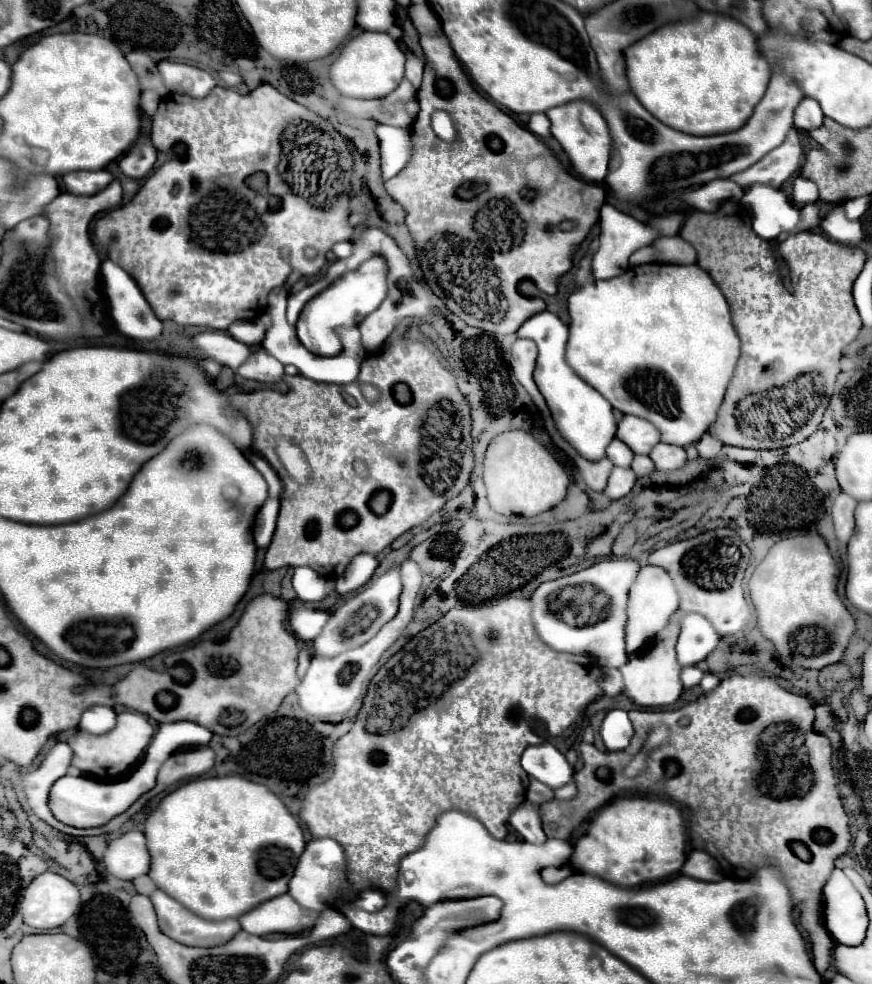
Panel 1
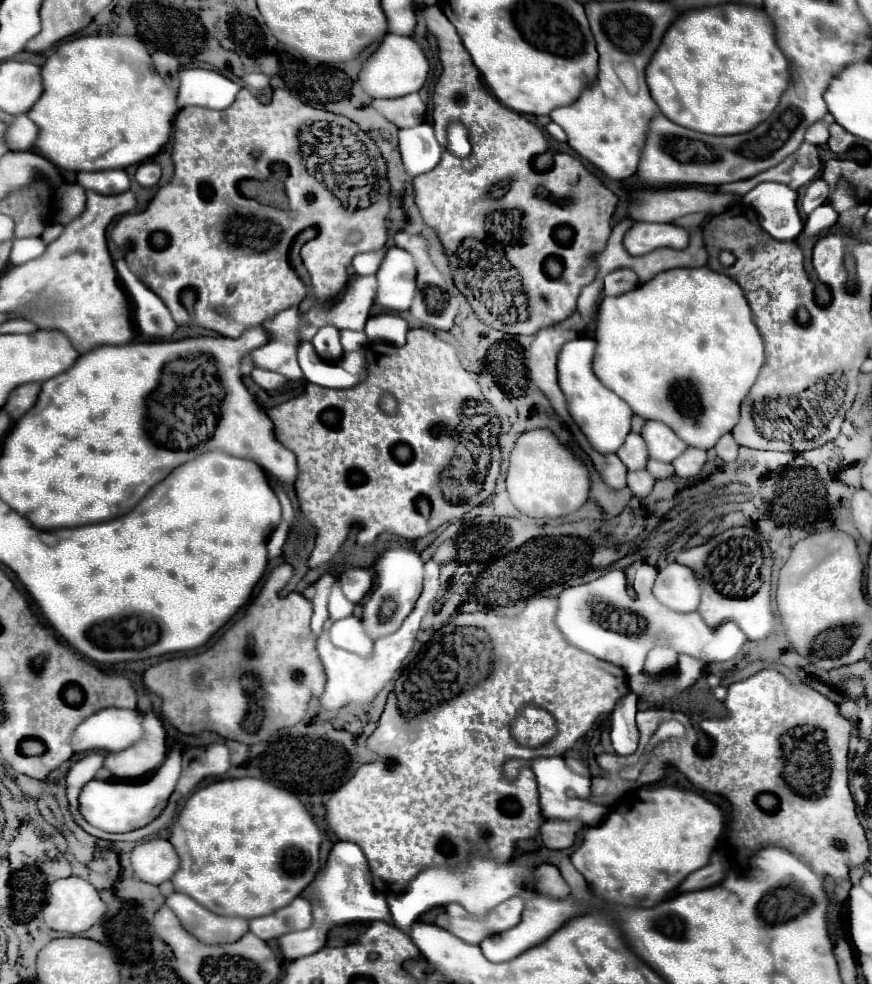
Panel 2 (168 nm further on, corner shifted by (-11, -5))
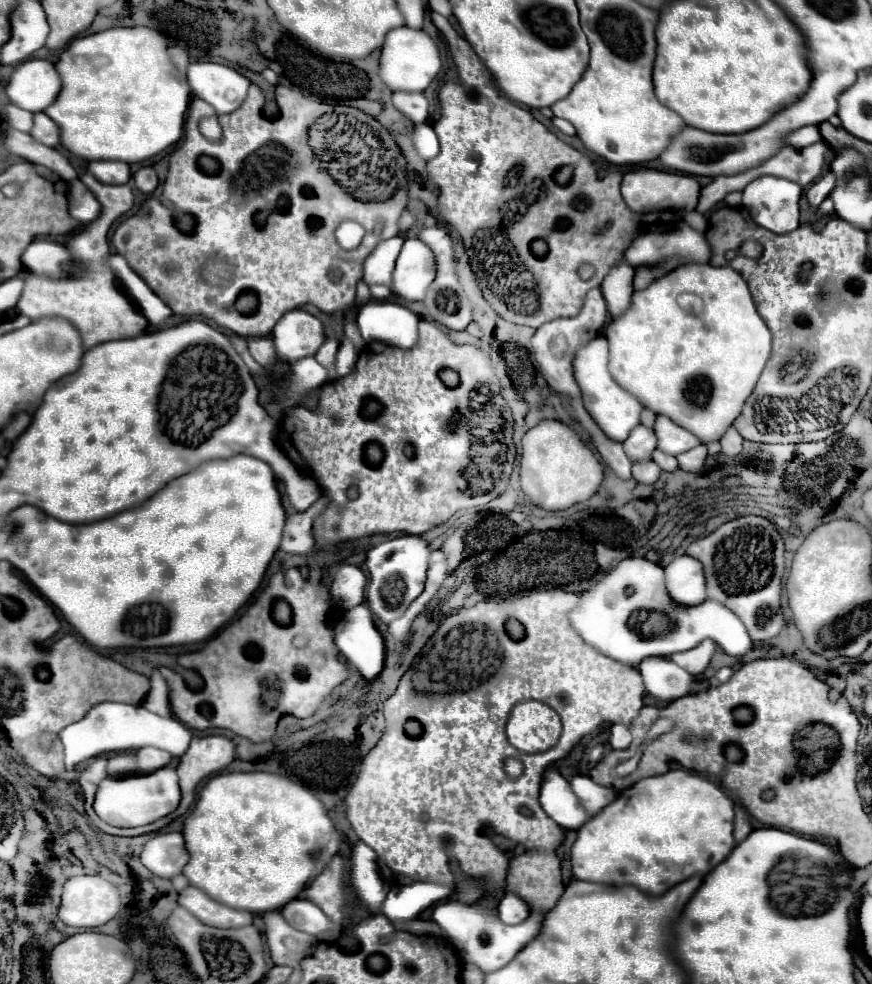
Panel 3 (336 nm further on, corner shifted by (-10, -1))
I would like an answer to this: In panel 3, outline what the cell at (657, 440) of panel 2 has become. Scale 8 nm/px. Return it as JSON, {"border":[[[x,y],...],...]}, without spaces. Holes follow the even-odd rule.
{"border":[[[662,415],[662,417],[656,419],[654,431],[658,435],[658,449],[664,451],[664,453],[668,453],[668,455],[680,455],[682,451],[690,451],[692,447],[696,447],[696,445],[702,443],[696,435],[692,435],[684,427],[676,425],[666,415]]]}

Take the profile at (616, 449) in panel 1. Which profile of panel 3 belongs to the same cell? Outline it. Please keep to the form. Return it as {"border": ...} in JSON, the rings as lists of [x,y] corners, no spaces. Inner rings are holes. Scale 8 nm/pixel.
{"border":[[[638,425],[630,433],[630,437],[622,443],[626,447],[626,455],[630,455],[632,461],[646,461],[652,457],[652,451],[656,449],[656,433],[650,427]]]}

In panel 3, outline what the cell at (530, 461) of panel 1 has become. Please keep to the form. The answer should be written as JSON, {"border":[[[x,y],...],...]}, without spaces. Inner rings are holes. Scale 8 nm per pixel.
{"border":[[[540,421],[522,439],[520,487],[530,503],[560,511],[590,499],[604,479],[604,467],[594,451],[580,439],[580,435],[562,421]]]}

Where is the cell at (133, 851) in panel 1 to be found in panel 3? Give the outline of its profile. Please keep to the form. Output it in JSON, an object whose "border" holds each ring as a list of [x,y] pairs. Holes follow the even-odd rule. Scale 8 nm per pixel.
{"border":[[[160,833],[144,845],[140,861],[158,877],[172,879],[182,873],[190,855],[184,847],[182,833]]]}

